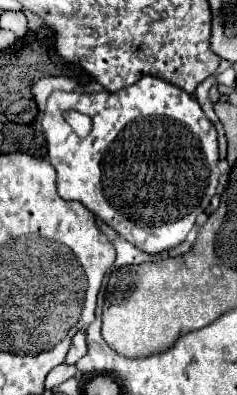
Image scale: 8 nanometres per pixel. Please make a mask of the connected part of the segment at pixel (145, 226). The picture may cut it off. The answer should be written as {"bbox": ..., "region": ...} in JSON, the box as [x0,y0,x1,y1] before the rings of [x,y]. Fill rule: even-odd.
{"bbox":[41,76,221,254],"region":[[[143,76],[117,92],[53,92],[41,126],[49,160],[57,170],[59,196],[81,202],[147,254],[179,246],[197,216],[211,204],[221,174],[217,132],[201,130],[199,118],[203,116],[193,94],[157,76]],[[63,106],[75,112],[67,112],[63,118]],[[143,194],[149,196],[143,198]],[[145,214],[151,214],[151,220]]]}

